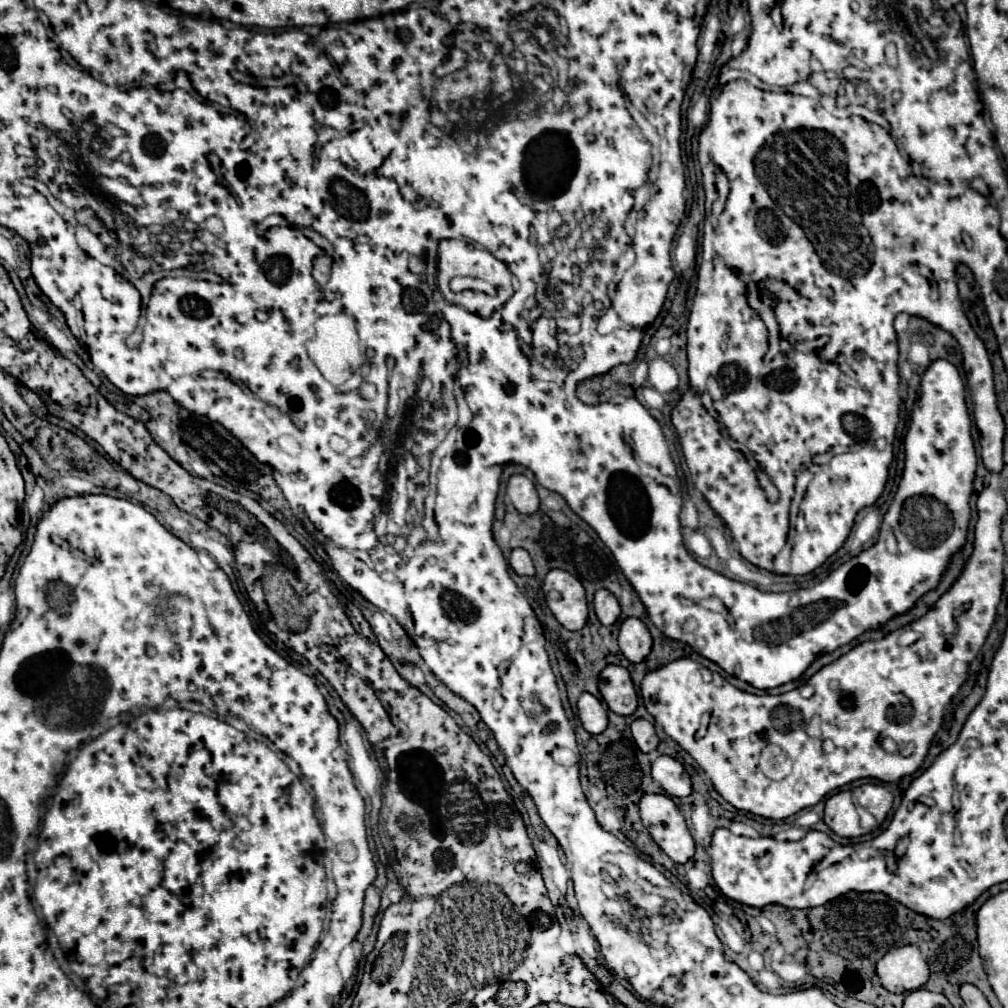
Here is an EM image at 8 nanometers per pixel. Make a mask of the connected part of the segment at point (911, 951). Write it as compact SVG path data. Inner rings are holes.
M914 945L888 951L876 963L880 985L890 993L916 991L928 981L928 963Z

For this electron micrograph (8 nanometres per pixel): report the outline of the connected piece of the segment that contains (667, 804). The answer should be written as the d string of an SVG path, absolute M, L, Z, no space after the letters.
M650 793L640 799L640 817L660 849L676 863L686 863L694 855L694 839L686 827L682 811L664 793Z

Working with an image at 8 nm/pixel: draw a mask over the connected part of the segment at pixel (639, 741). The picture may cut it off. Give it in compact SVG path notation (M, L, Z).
M636 719L632 723L632 737L642 753L652 753L658 747L658 737L656 737L654 725L646 719Z

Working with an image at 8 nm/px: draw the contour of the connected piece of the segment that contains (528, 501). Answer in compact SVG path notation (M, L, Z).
M524 475L510 477L508 487L506 487L506 493L508 493L512 505L520 513L536 513L538 511L540 499L538 499L538 493L536 493L534 483L528 477L524 477Z

